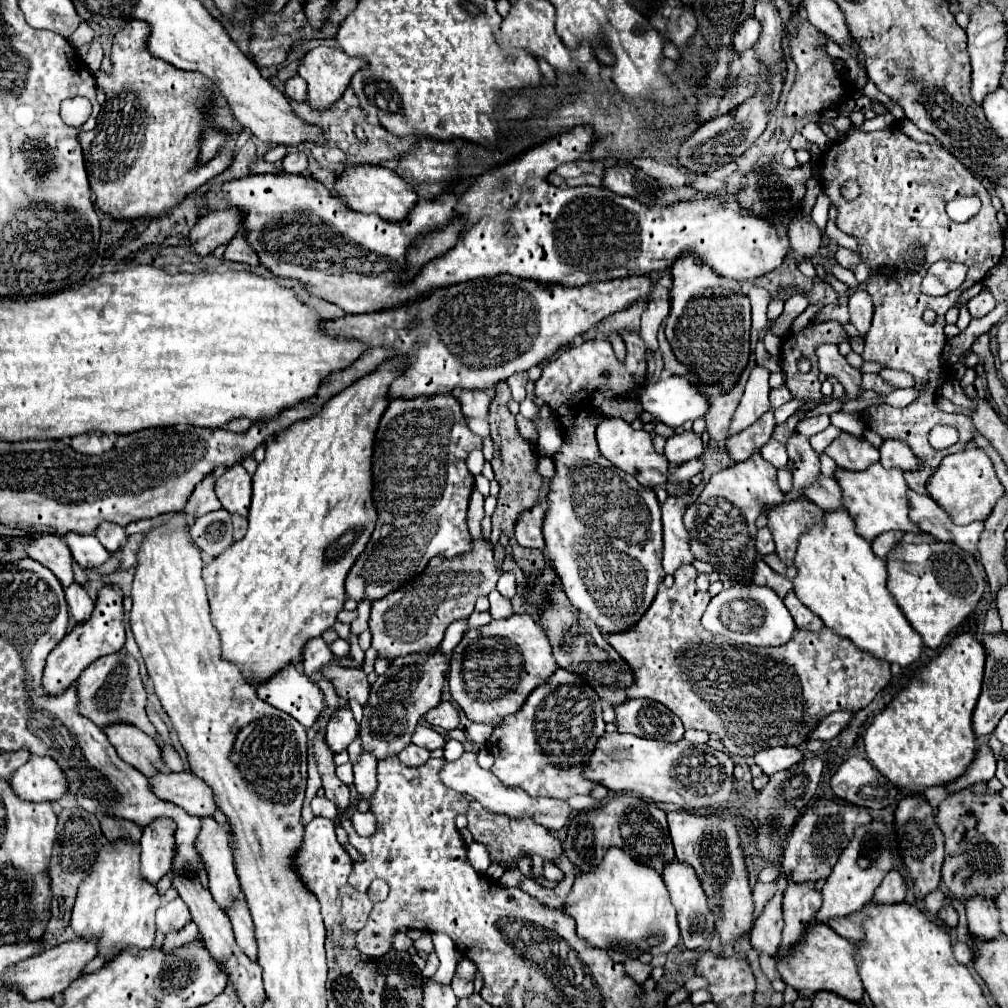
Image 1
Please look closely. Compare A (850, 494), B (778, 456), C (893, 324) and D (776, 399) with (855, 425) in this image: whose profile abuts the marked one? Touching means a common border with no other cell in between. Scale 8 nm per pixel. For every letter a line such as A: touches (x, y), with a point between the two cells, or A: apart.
A: apart
B: apart
C: touches (864, 420)
D: apart

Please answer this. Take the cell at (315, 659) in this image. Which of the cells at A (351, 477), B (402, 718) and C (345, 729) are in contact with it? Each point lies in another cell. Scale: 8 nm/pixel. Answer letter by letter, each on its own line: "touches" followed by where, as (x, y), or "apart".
A: touches (305, 645)
B: apart
C: apart

